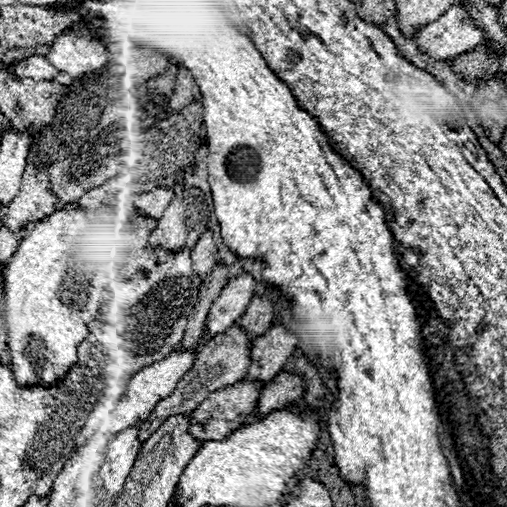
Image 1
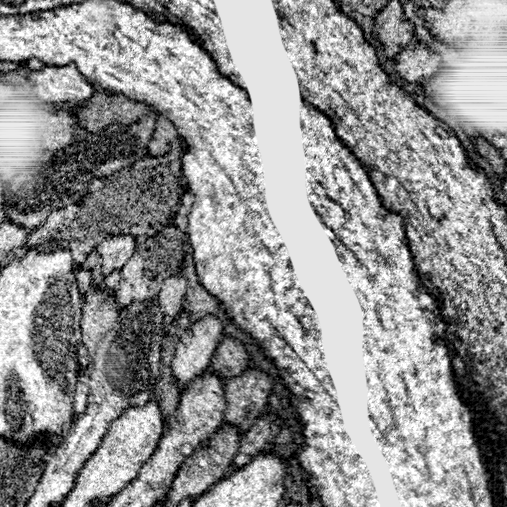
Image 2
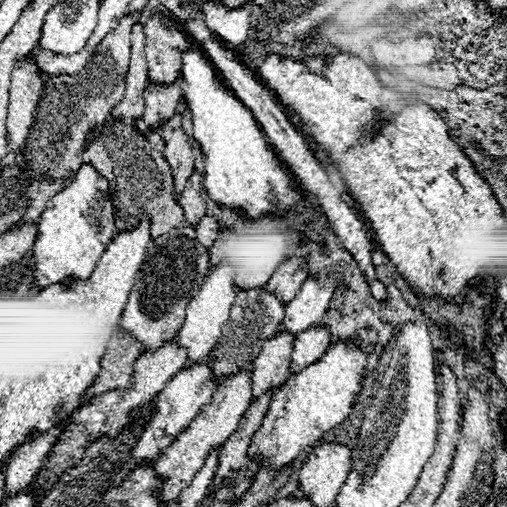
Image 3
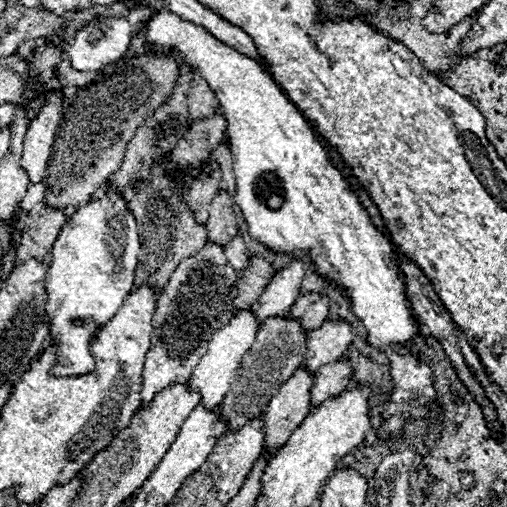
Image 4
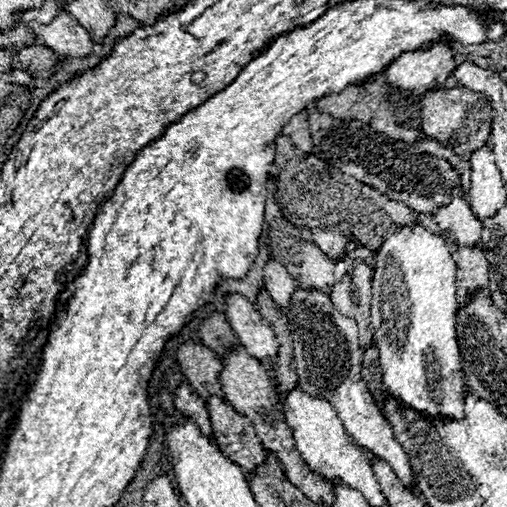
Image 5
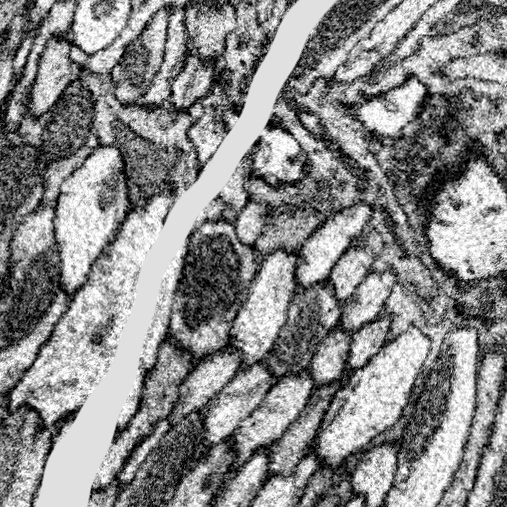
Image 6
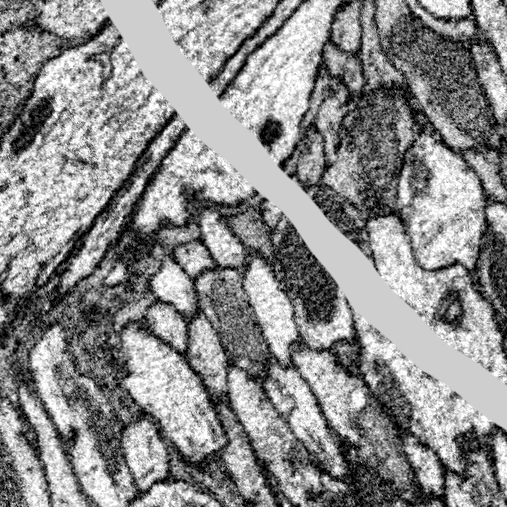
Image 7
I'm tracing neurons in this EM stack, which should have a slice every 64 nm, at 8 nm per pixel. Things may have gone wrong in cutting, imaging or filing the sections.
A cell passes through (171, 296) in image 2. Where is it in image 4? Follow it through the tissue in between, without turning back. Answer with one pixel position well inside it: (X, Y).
(238, 255)

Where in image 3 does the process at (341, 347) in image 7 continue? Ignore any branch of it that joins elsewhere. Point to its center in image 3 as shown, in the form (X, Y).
(123, 349)

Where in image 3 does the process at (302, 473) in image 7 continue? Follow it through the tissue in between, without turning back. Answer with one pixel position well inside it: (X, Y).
(220, 419)

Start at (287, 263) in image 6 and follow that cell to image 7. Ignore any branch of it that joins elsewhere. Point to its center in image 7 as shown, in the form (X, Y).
(273, 313)

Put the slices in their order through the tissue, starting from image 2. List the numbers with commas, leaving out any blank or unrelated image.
2, 5, 1, 4, 7, 3, 6

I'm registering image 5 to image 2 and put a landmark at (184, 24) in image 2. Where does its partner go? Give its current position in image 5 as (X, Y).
(278, 29)

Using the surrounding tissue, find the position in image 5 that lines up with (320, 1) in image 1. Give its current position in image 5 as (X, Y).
(178, 22)

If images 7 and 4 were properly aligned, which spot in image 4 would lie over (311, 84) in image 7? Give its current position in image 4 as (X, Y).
(234, 141)

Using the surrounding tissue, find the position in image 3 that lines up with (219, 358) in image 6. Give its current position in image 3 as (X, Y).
(177, 332)

